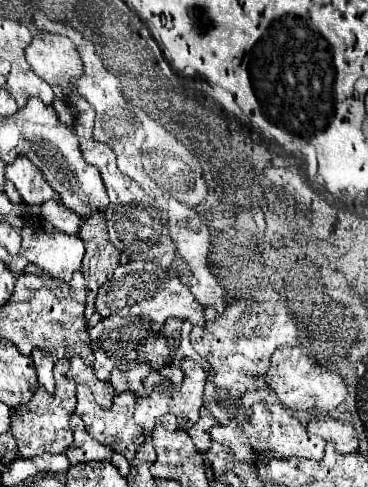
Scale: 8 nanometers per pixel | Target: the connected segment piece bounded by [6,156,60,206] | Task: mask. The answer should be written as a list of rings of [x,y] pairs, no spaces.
[[[18,156],[16,162],[6,166],[6,180],[16,186],[26,204],[40,206],[48,200],[60,202],[58,192],[48,184],[42,170],[36,168],[26,156]]]

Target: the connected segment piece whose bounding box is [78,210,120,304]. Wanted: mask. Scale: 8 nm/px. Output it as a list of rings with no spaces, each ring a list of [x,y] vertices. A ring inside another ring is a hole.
[[[98,210],[82,218],[78,236],[86,246],[82,274],[84,274],[86,288],[88,288],[88,302],[94,304],[98,288],[112,276],[114,268],[120,264],[120,252],[108,240],[106,222]]]

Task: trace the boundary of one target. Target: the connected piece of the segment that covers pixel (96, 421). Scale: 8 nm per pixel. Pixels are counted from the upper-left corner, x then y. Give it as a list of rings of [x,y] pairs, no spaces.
[[[78,384],[78,388],[76,388],[76,398],[78,398],[78,402],[76,402],[76,414],[82,418],[82,422],[84,422],[84,426],[86,426],[86,432],[88,432],[92,438],[96,438],[98,442],[110,446],[114,452],[124,454],[128,460],[132,460],[134,454],[136,454],[136,450],[146,442],[144,430],[142,430],[140,426],[136,426],[134,420],[132,420],[134,400],[136,400],[134,394],[132,394],[132,392],[122,392],[122,394],[118,394],[118,396],[114,398],[114,404],[112,404],[110,408],[102,408],[102,406],[92,398],[92,392],[90,392],[86,386]]]

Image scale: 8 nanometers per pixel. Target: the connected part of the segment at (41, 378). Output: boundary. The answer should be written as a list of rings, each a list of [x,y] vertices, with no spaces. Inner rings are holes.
[[[42,350],[32,352],[34,358],[34,370],[38,376],[38,384],[46,388],[46,392],[54,392],[54,378],[52,378],[52,368],[54,368],[54,358],[44,354]]]

